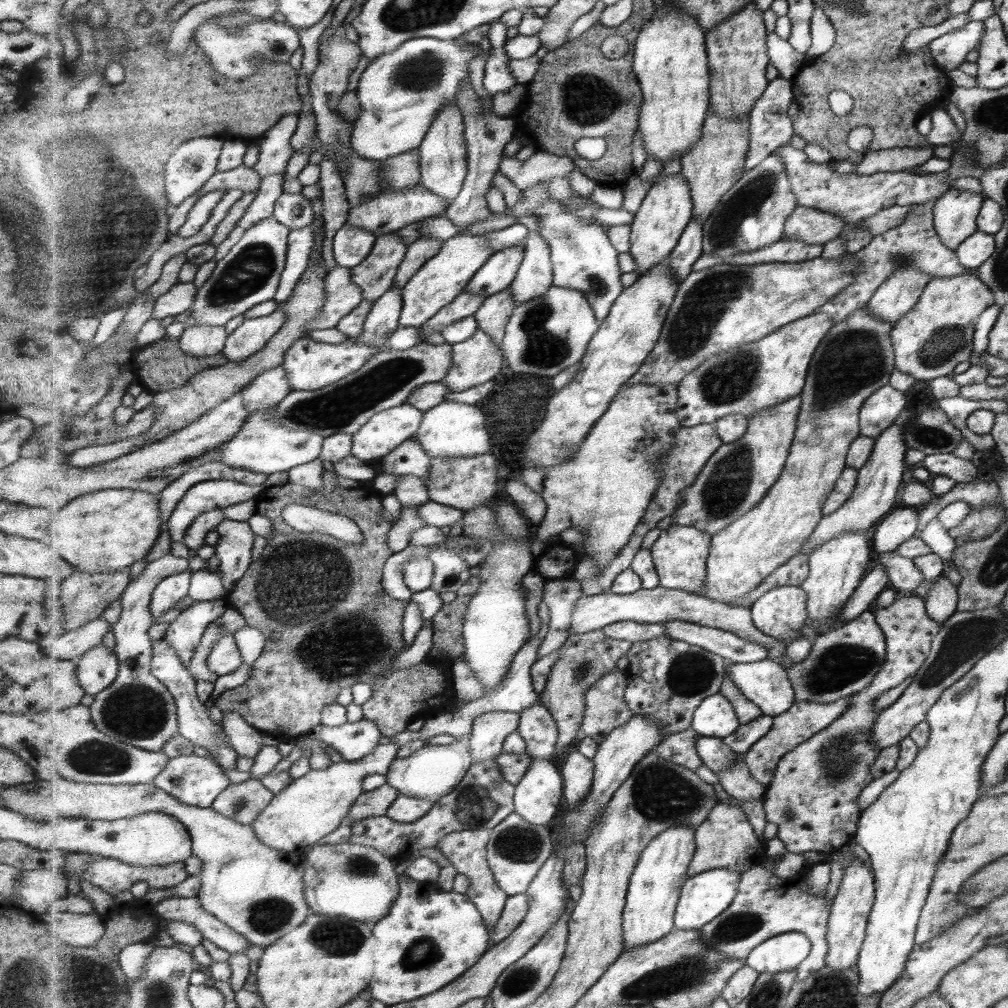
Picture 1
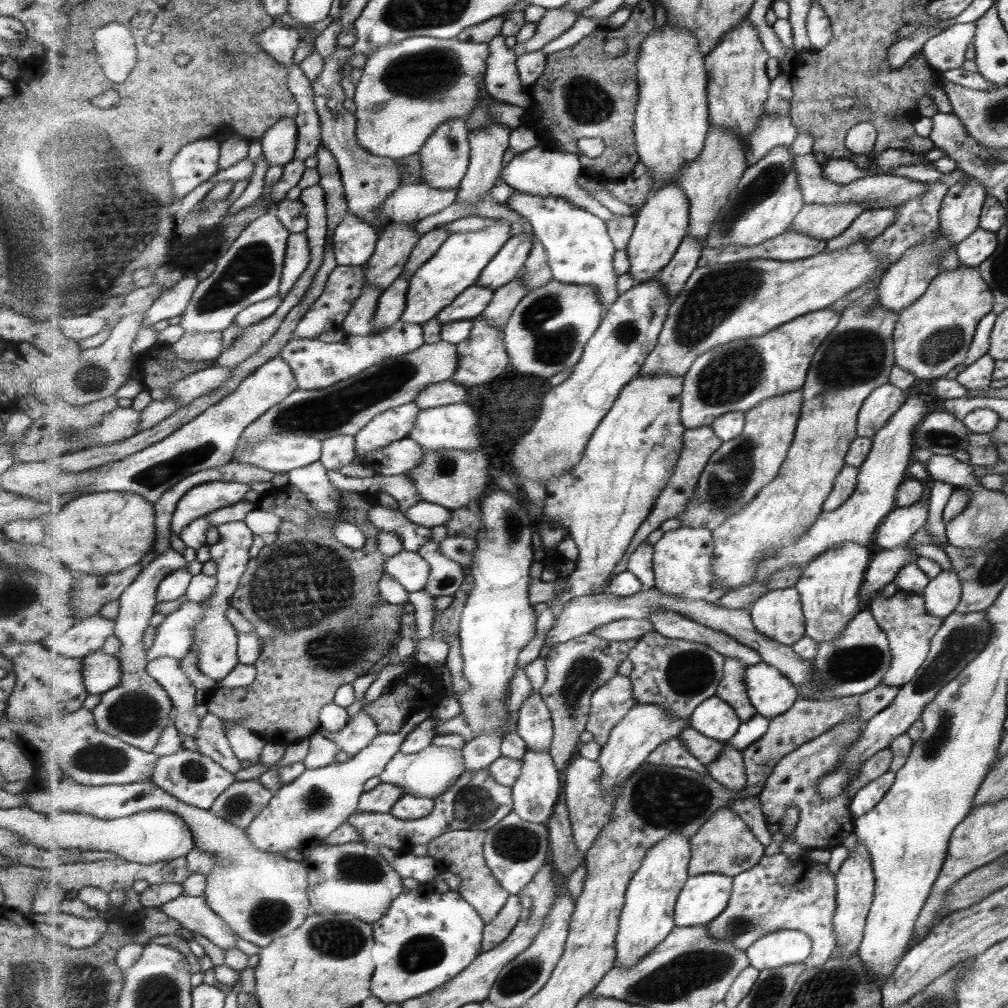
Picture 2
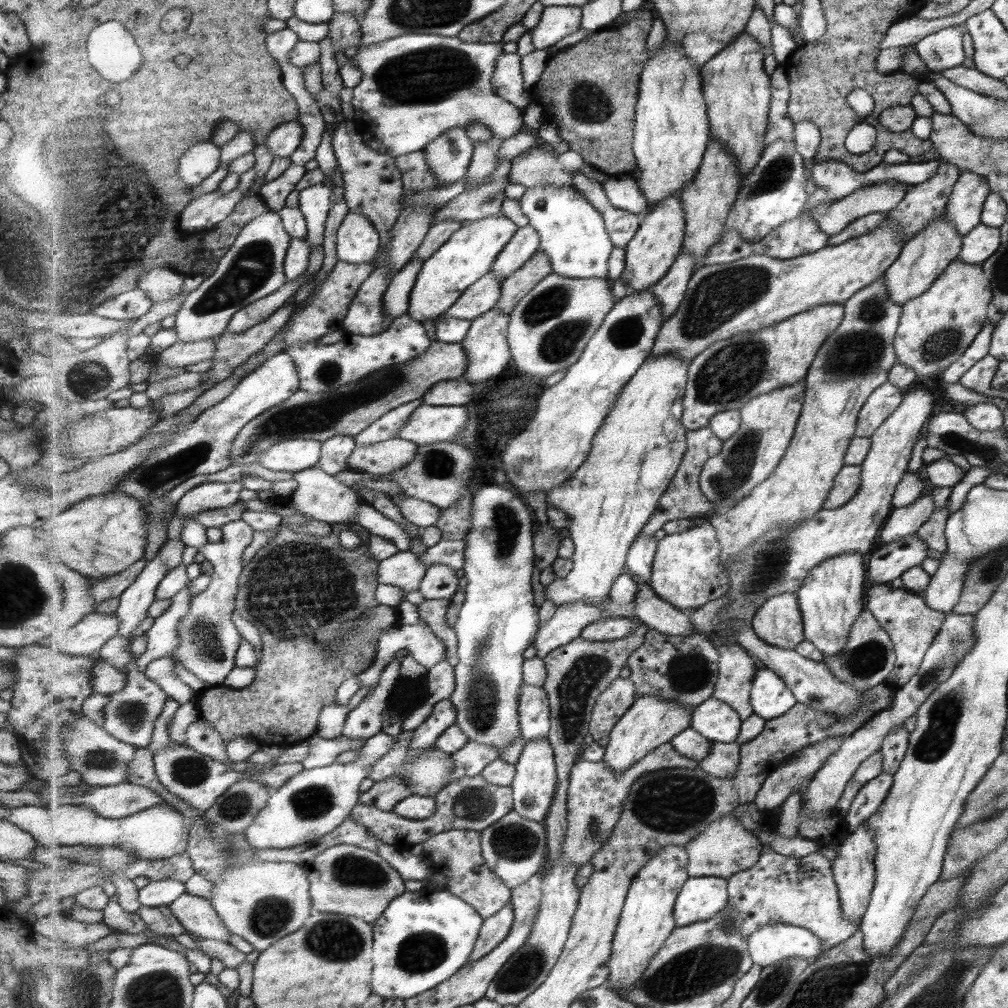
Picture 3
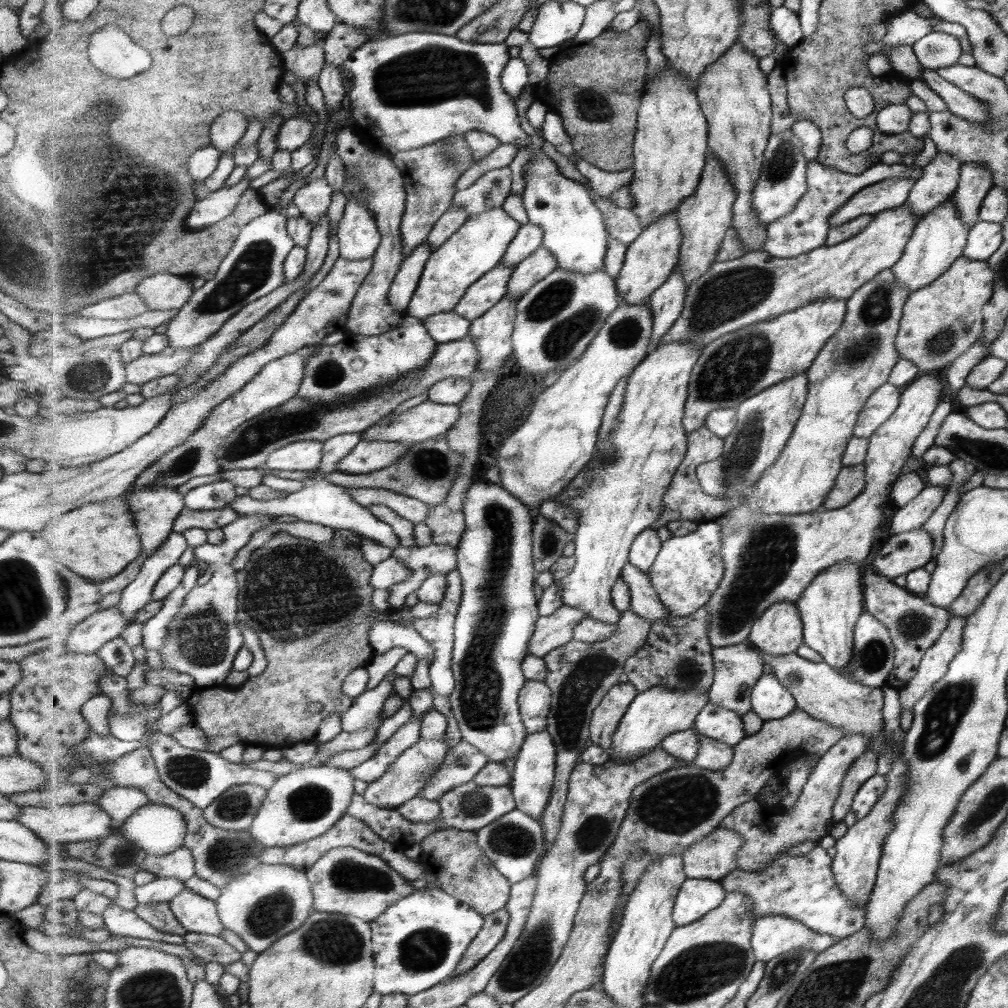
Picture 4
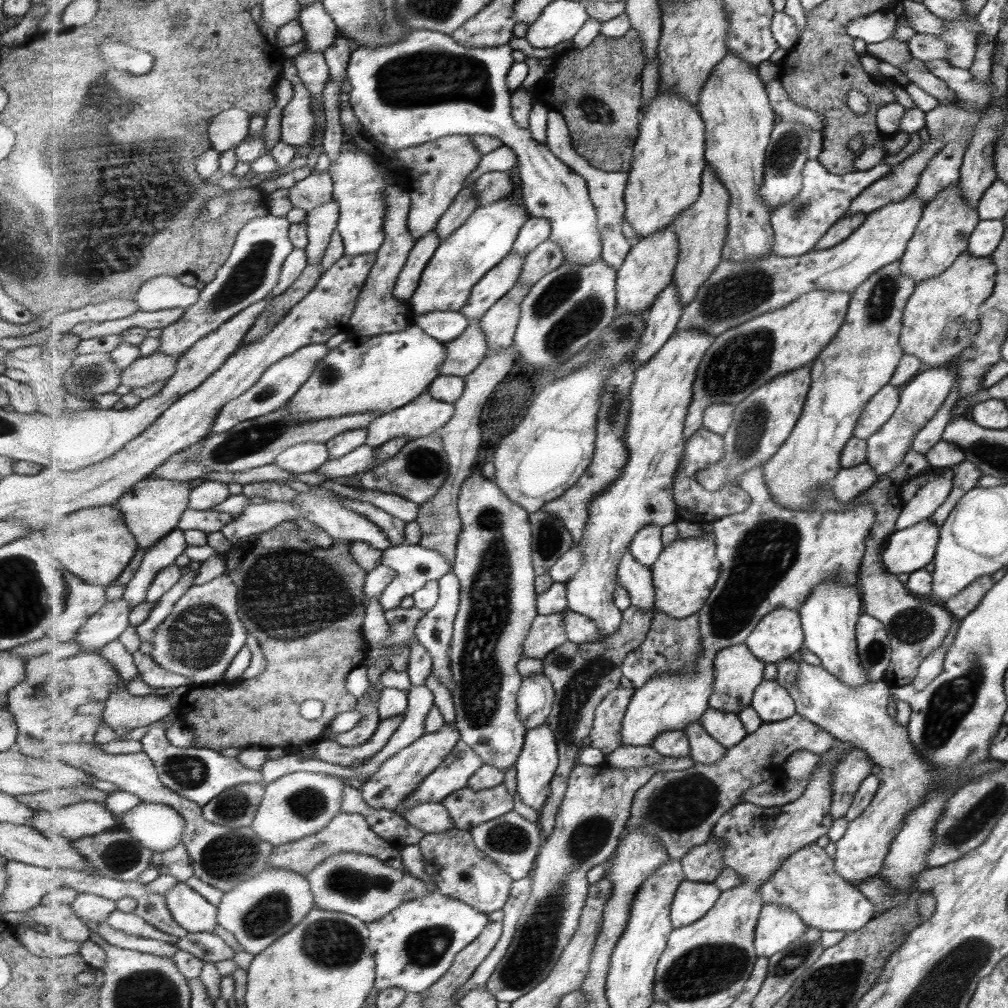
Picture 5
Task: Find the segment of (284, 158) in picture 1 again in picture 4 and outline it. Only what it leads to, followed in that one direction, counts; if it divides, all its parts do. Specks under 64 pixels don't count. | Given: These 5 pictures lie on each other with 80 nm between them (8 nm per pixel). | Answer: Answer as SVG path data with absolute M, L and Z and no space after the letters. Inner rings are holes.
M303 109L298 110L295 118L283 121L276 136L277 148L293 152L310 141L314 124L306 117Z

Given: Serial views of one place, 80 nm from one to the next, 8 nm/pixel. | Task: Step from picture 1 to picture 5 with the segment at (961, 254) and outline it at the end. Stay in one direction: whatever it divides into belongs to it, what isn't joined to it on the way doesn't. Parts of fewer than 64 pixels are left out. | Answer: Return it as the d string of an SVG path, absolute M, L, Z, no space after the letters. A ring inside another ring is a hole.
M978 220L969 236L966 251L974 257L988 257L1001 241L1004 226L999 220Z

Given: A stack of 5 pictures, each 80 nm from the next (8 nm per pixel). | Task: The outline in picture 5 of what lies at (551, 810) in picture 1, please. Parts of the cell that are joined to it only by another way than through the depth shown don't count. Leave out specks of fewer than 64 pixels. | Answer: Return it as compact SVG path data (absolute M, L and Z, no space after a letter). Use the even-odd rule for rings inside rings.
M545 723L537 728L528 729L526 743L514 768L517 770L518 795L528 807L534 808L537 812L541 812L551 794L552 780L558 770L559 761L558 740L554 728Z

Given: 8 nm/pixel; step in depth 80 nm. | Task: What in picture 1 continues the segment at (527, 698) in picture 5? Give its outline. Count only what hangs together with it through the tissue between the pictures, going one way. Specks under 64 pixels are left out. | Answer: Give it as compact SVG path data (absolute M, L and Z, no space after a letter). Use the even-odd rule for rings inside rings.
M541 703L525 708L521 712L519 734L525 739L526 752L532 757L554 760L559 738L557 721L550 710Z

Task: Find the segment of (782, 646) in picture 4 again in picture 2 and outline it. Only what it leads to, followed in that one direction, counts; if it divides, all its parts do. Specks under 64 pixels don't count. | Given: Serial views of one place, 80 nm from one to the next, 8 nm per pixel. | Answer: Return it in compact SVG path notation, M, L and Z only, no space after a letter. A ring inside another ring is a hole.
M797 587L765 592L750 611L758 631L781 644L792 646L806 636L806 616Z

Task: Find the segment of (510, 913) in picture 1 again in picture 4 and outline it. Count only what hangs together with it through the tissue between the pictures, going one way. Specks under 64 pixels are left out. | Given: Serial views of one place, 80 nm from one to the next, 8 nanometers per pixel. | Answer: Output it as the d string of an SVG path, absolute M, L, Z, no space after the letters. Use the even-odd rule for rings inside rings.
M506 908L486 917L486 924L471 944L462 963L453 971L451 979L473 970L503 941L511 922L511 914Z

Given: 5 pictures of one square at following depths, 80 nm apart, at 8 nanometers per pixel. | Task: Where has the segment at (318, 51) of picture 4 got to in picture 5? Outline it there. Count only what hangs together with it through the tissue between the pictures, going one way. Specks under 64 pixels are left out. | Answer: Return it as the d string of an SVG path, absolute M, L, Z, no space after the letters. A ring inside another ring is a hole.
M305 49L295 58L291 58L291 60L297 67L305 87L311 92L316 103L319 103L323 108L326 128L325 96L323 96L323 93L325 93L325 87L327 87L328 80L330 79L330 66L325 53L312 52L312 50Z

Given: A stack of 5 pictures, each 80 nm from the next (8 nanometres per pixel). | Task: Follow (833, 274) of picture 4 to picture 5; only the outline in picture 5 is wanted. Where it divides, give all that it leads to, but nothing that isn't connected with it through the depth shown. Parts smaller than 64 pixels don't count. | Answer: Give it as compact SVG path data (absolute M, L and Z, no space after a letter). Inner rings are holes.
M911 194L904 196L901 200L884 204L876 211L866 214L865 220L859 224L846 240L843 240L837 246L826 248L825 250L810 250L803 256L784 257L776 255L774 252L758 258L757 260L748 260L747 262L722 261L714 270L701 288L693 302L684 307L684 313L678 324L679 329L703 329L718 337L730 328L738 327L756 316L777 310L787 306L787 303L797 300L802 294L814 290L835 291L851 293L871 274L885 267L886 264L894 263L901 258L906 247L906 242L911 239L917 221L919 220L924 202Z

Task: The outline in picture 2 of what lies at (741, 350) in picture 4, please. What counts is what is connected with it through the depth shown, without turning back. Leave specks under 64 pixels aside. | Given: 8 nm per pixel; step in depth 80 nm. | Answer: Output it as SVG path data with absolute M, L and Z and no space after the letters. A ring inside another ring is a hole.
M829 308L810 312L799 319L774 328L766 335L736 340L733 343L712 348L705 354L698 356L694 366L684 376L682 423L687 429L712 426L718 416L733 411L746 413L765 399L802 389L806 383L811 363L814 362L815 353L823 341L838 327L839 315L837 311Z

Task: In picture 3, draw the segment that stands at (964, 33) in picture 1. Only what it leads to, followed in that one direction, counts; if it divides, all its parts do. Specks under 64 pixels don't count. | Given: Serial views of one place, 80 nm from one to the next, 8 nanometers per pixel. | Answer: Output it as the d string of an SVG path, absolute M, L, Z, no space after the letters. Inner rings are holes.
M955 26L943 28L934 34L929 34L914 44L917 56L924 61L928 71L938 73L944 68L953 68L962 64L963 29Z

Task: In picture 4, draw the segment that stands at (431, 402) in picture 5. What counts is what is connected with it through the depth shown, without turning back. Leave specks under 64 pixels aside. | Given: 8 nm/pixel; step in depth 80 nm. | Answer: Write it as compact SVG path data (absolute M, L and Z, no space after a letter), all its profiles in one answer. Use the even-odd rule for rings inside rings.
M425 396L421 403L404 413L398 414L390 423L386 423L386 417L380 423L368 428L363 433L363 440L368 442L427 442L427 440L433 440L435 437L449 435L451 428L455 426L461 415L462 408L458 404L439 404Z

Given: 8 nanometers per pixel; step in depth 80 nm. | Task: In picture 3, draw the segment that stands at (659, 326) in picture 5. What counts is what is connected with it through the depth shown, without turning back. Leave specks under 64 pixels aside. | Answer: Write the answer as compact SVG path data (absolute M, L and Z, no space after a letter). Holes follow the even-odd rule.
M683 250L670 271L652 287L659 304L664 306L664 320L669 320L683 302L688 291L688 284L696 272L695 263L695 257Z

